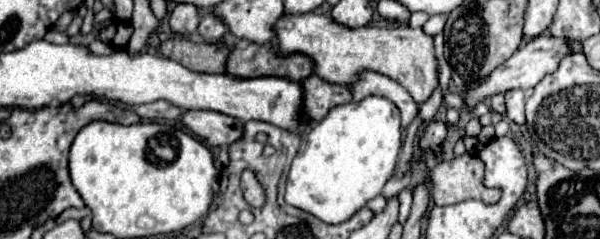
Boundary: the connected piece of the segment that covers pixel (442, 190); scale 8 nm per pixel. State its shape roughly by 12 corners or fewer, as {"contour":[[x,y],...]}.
{"contour":[[461,155],[431,167],[435,205],[497,203],[483,187],[483,163]]}

